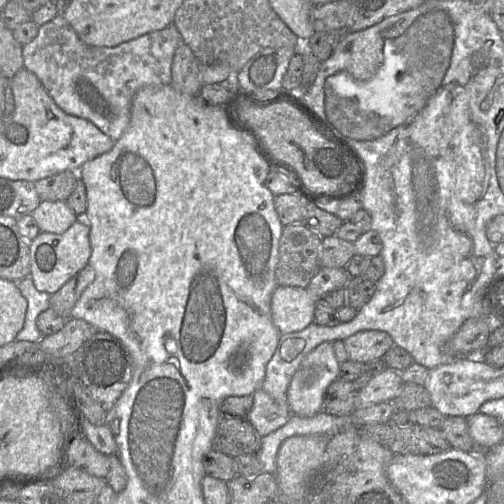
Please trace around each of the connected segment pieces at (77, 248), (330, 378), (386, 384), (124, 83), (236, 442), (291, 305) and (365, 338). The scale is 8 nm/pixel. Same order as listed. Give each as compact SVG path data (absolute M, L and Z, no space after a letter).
M79 219L64 233L41 231L30 242L30 277L36 289L52 295L89 264L92 252L89 234L90 226L85 220Z
M322 342L304 357L288 386L291 415L309 417L322 411L324 393L338 375L333 343Z
M387 367L381 373L371 377L367 385L360 390L357 398L357 408L391 402L403 386L400 373Z
M58 15L55 19L39 27L37 36L30 43L23 46L22 55L24 61L24 69L27 69L28 71L32 72L38 77L38 79L41 81L44 88L51 96L51 98L54 100L54 102L57 104L57 106L59 106L67 114L91 121L104 134L106 134L114 141L116 141L122 136L122 134L125 132L125 130L129 125L131 108L132 108L132 103L135 94L140 89L145 87L171 85L172 62L173 62L175 51L180 43L185 43L185 42L183 41L179 30L176 28L176 26L170 25L162 30L157 30L147 33L136 39L132 39L130 41L121 43L115 47L93 47L83 43L78 37L75 30L71 27L71 25L62 17L62 15Z
M222 414L213 449L233 458L242 454L256 454L260 448L261 438L246 418Z
M279 286L271 298L271 318L280 334L297 332L314 322L315 301L306 288Z
M363 330L346 338L344 344L350 360L368 363L382 359L394 341L385 331Z

